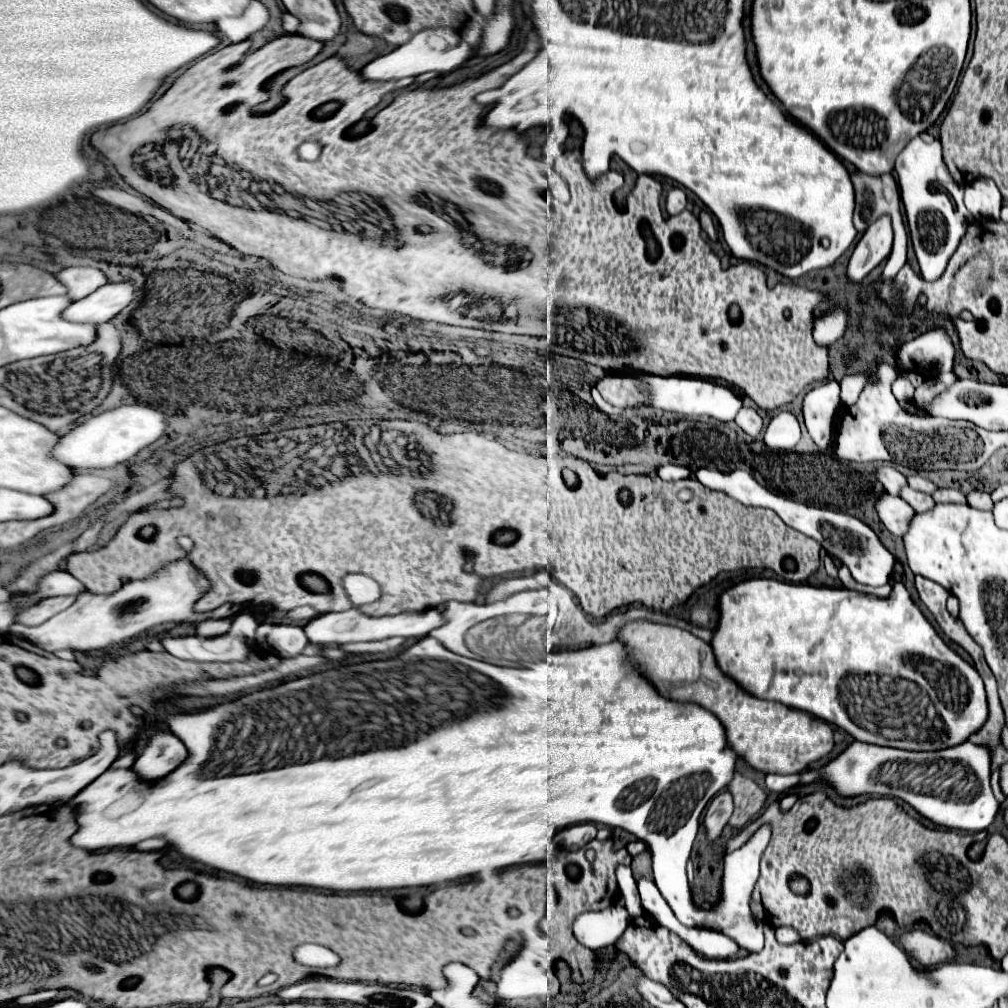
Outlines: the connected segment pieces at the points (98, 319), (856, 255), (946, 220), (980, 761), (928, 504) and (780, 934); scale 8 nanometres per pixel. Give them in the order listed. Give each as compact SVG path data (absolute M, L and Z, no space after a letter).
M129 282L121 284L105 284L91 292L89 296L71 302L67 310L63 310L63 318L69 322L89 322L103 324L119 314L125 306L135 302L141 296L141 290L131 286Z
M881 216L867 228L867 232L857 242L847 266L847 278L853 284L859 284L877 264L881 264L889 256L891 244L893 244L891 218Z
M915 136L897 156L894 169L900 186L901 200L906 212L910 237L913 238L915 254L917 254L919 266L921 266L921 274L925 280L937 280L943 274L949 258L957 250L959 240L965 234L968 223L974 219L965 208L964 187L951 178L945 162L943 162L943 156L941 156L939 140L927 144L919 136Z
M855 740L843 754L839 754L821 770L803 772L797 776L768 774L765 784L769 792L781 794L795 786L815 782L819 778L827 780L841 796L877 794L899 798L911 804L919 814L923 814L931 822L953 830L985 830L995 822L995 816L999 812L999 802L991 790L991 750L987 750L987 746L977 746L969 740L947 750L931 752L883 748Z
M903 486L901 492L899 492L899 496L901 496L903 500L907 500L907 504L913 506L915 512L927 512L927 510L931 510L933 504L935 504L933 498L931 498L929 494L925 494L925 492L917 492L917 490L909 488L909 486Z
M777 928L777 930L775 930L775 938L777 938L777 942L781 942L781 944L801 942L801 936L799 936L795 930L791 930L791 928Z

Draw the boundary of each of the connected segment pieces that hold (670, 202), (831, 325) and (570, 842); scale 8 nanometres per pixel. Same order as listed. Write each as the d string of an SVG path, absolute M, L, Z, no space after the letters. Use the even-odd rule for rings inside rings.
M673 188L669 194L667 194L667 202L665 202L665 208L669 214L679 214L683 212L687 206L687 196L681 188Z
M843 306L831 308L827 312L823 312L821 316L813 318L813 338L819 346L829 348L833 342L837 342L845 330L847 330L847 318L849 312Z
M577 824L577 826L571 826L571 828L565 828L561 830L557 836L555 836L555 842L567 850L579 850L583 848L587 842L591 842L597 834L597 828L595 824Z

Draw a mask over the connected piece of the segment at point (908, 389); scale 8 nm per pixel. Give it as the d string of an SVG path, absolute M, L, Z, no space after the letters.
M897 378L891 388L893 388L893 394L897 396L897 400L903 402L903 404L907 404L907 402L913 398L913 390L915 390L915 388L913 388L911 382L905 380L905 378Z

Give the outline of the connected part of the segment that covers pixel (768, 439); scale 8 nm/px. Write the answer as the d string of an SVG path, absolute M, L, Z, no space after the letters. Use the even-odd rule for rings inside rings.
M777 412L763 432L763 442L773 450L791 450L801 438L801 428L791 412Z

